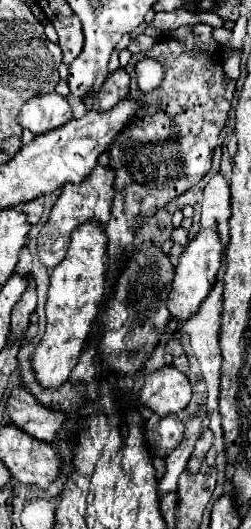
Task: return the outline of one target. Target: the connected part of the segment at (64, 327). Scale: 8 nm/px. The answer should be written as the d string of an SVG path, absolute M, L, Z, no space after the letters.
M81 224L71 234L71 246L63 264L51 272L51 284L45 302L47 328L41 342L35 346L35 352L31 354L33 374L43 388L59 388L63 382L67 382L69 372L79 362L79 356L91 334L91 324L95 322L105 298L105 252L105 230L99 228L99 224Z

